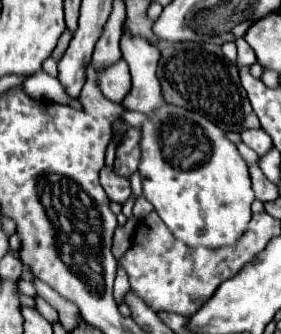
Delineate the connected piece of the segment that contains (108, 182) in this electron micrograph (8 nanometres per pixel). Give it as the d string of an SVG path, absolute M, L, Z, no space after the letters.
M103 167L101 169L101 187L105 189L107 197L111 201L117 201L117 203L125 203L131 195L131 183L129 183L129 177L121 177L113 171L113 167Z

